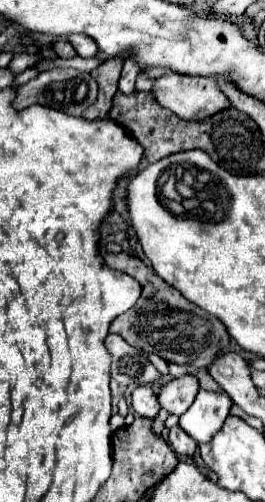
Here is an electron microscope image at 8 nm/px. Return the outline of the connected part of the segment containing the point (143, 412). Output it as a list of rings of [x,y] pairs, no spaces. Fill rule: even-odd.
[[[135,388],[133,394],[131,394],[131,406],[135,410],[137,416],[141,418],[157,418],[159,410],[161,410],[161,404],[157,400],[157,394],[151,390],[151,388]]]

